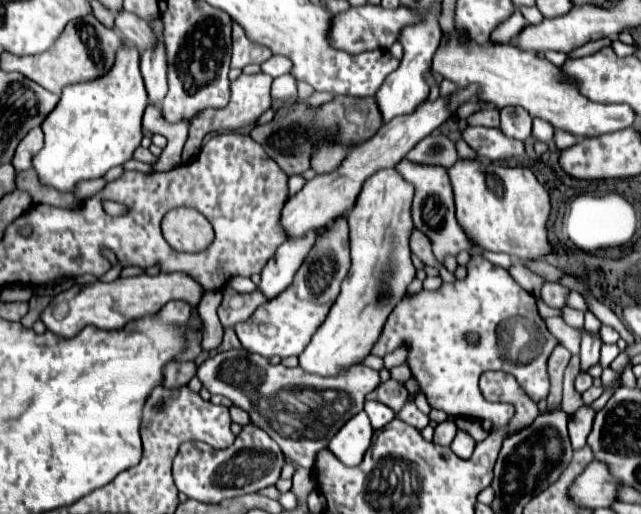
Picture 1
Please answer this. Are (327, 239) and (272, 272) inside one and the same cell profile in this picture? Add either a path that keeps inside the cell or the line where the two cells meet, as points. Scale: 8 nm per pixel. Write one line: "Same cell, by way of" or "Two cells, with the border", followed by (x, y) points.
Two cells, with the border (266, 300), (274, 299), (291, 285), (295, 273), (299, 270), (306, 254), (310, 251), (310, 246), (314, 244), (319, 229)

